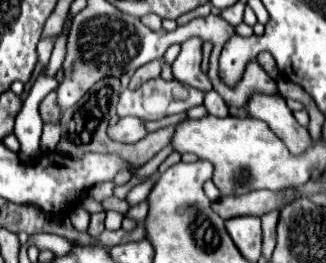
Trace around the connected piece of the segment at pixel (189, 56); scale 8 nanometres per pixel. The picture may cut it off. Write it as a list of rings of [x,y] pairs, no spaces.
[[[190,37],[182,43],[180,55],[172,65],[172,73],[178,81],[196,87],[200,91],[210,91],[212,83],[208,75],[200,69],[202,63],[202,41],[198,37]]]

